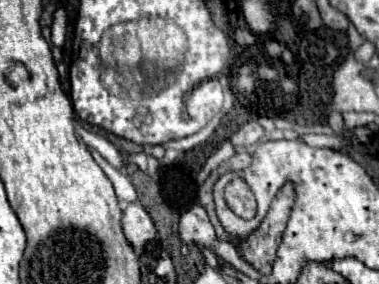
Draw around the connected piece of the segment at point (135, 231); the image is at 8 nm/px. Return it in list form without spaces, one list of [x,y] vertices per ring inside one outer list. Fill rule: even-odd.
[[[140,202],[128,204],[122,216],[122,230],[126,240],[136,248],[142,250],[148,242],[156,240],[156,228],[148,212],[140,206]]]

